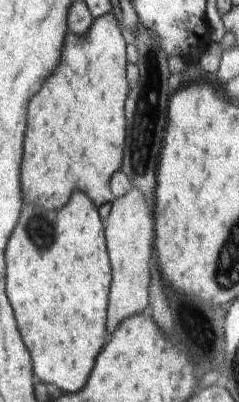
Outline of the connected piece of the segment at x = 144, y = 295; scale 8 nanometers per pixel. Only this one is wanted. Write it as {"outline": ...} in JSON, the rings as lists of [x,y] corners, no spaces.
{"outline":[[[132,188],[124,196],[114,198],[110,204],[110,214],[103,220],[112,275],[109,288],[110,302],[107,306],[108,336],[125,318],[144,312],[144,308],[149,306],[151,258],[155,239],[153,209],[148,206],[140,190]]]}

